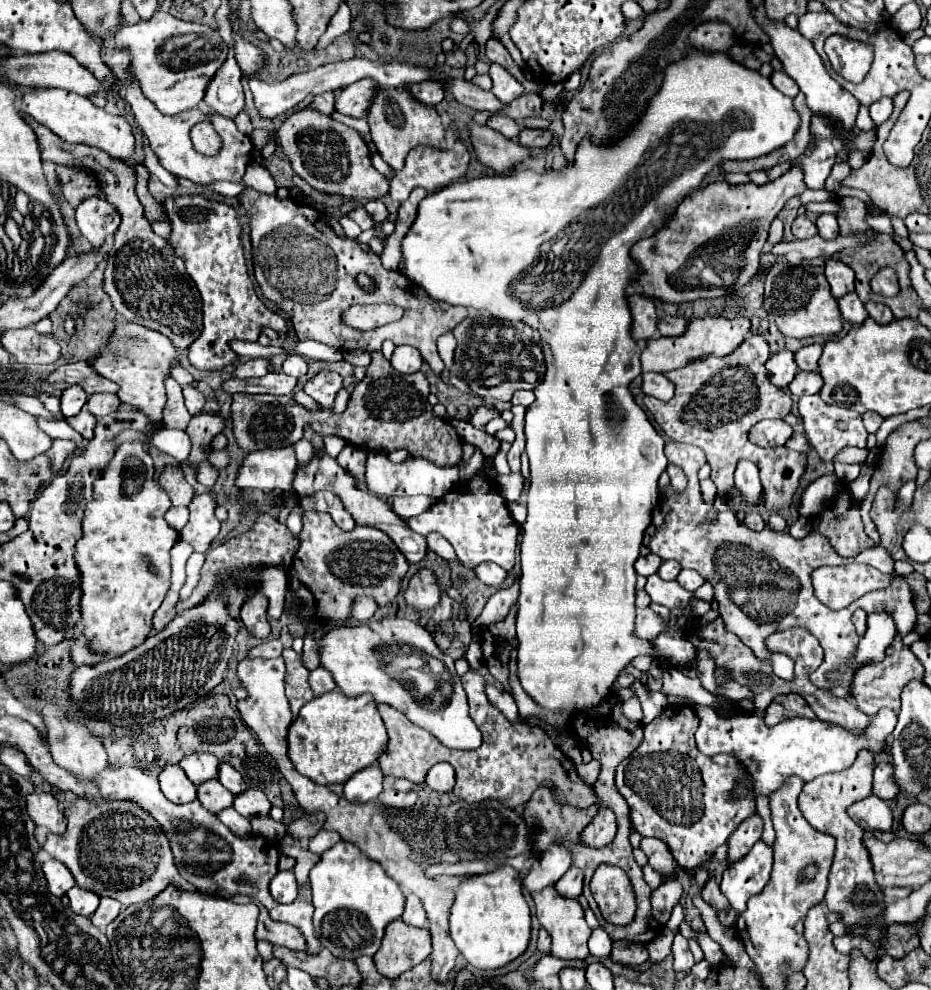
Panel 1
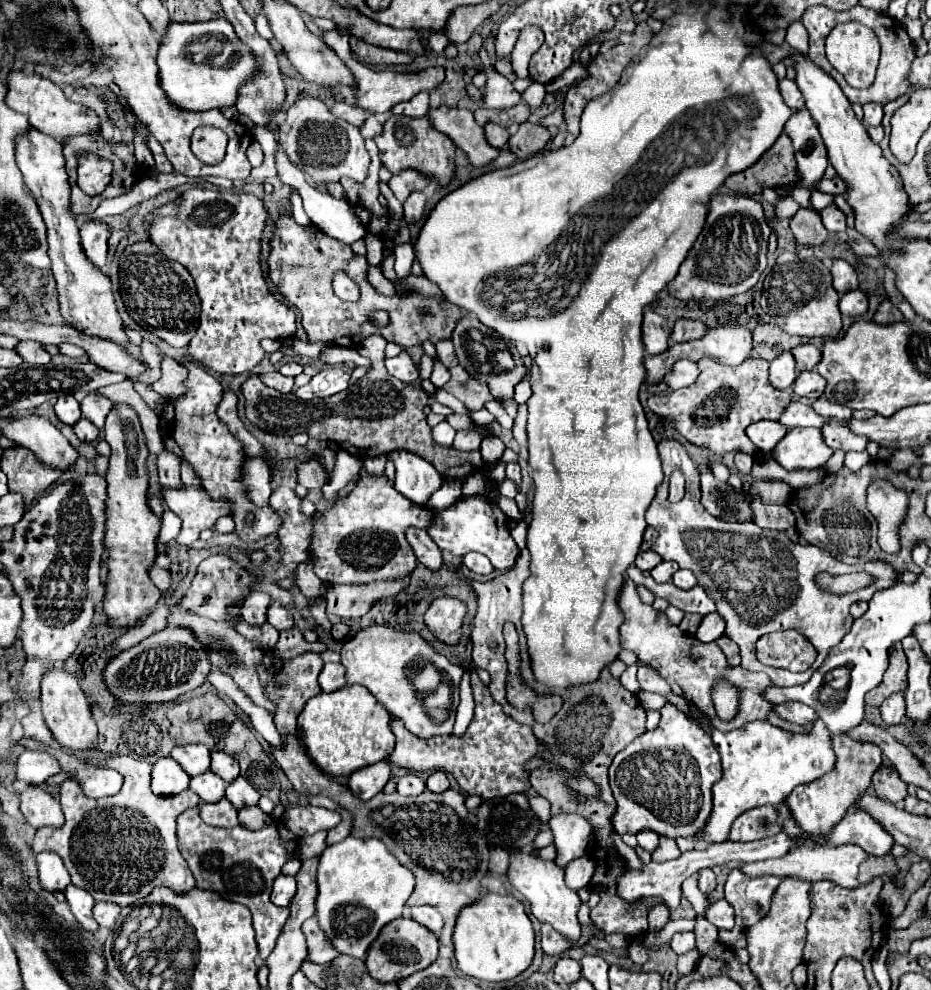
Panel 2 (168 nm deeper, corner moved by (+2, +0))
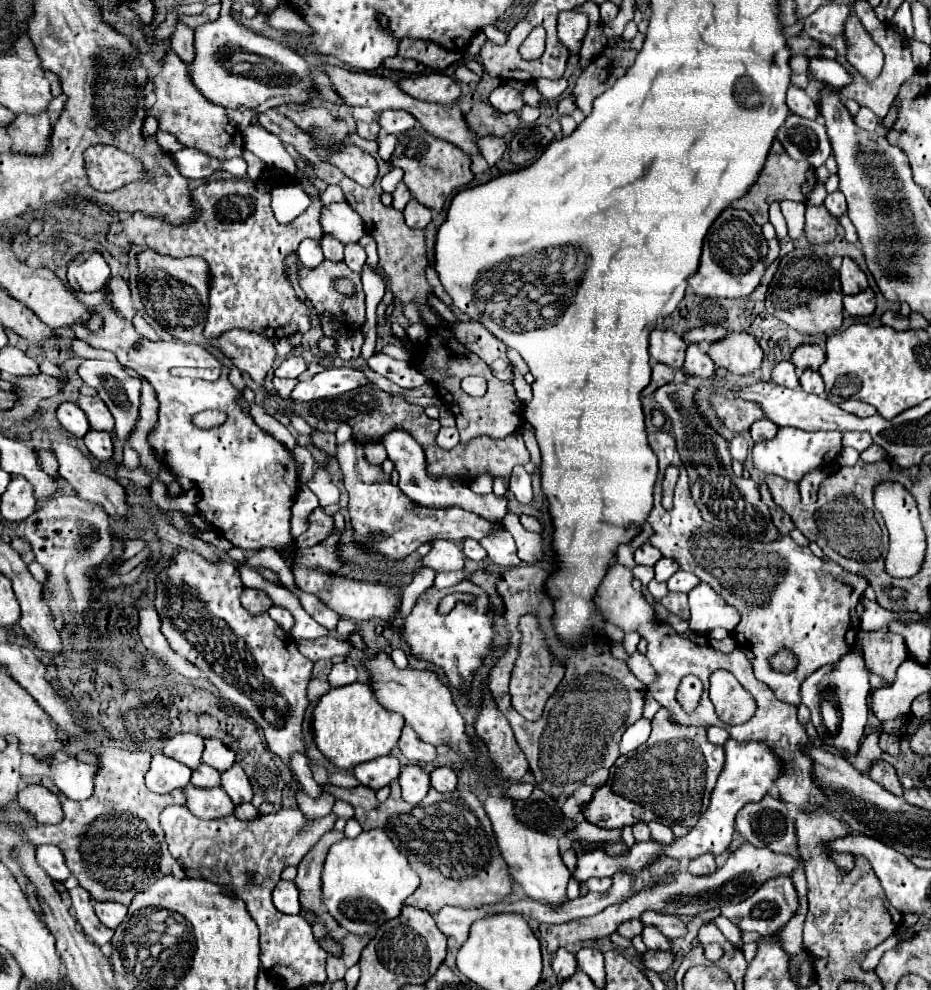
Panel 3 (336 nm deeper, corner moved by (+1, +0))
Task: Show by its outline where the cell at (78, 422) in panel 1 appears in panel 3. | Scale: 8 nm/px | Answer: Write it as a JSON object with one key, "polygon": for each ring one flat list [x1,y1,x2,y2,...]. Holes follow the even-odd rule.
{"polygon":[[90,430,86,436,84,436,84,444,86,448,90,450,90,454,102,462,108,462,114,454,114,446,112,446,112,438,108,432,96,432,96,430]]}

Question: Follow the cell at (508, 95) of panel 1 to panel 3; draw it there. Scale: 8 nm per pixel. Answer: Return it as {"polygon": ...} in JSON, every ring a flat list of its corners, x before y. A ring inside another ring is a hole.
{"polygon":[[498,86,490,94,490,104,500,112,520,112,522,106,524,106,522,92,514,90,510,86]]}

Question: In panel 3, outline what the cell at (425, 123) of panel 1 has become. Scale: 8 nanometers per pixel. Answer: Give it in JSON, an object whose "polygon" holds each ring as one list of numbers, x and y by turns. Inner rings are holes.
{"polygon":[[414,128,398,136,398,146,394,150,392,164,404,170,404,184,410,188,412,196,434,212,440,212,444,208,446,198,452,192,460,192,462,188,466,188,474,178,474,174,470,172,468,154,464,154,450,142,428,136,422,128]]}

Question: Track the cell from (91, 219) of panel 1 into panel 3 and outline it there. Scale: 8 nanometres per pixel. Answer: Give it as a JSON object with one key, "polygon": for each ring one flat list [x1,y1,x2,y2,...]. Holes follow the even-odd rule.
{"polygon":[[96,252,74,258,68,264,68,284,74,292,96,292,110,280,110,268]]}

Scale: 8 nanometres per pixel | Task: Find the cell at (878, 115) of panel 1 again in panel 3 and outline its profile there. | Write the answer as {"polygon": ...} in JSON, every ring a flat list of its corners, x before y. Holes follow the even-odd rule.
{"polygon":[[860,108,860,112,854,116,854,124,868,130,868,132,872,132,878,126,878,116,868,108]]}

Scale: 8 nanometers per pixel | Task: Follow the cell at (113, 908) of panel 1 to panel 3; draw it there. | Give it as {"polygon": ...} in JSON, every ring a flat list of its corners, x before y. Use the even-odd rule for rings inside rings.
{"polygon":[[96,902,94,910,96,910,96,916,100,918,100,922,112,930,118,928,128,914,128,908,120,902]]}

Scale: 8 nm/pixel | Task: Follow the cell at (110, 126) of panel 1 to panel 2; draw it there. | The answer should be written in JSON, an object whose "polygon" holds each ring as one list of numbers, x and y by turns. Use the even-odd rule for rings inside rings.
{"polygon":[[11,72,9,74,9,92,7,92,7,106,19,114,25,114,29,118,29,124,53,138,65,140,73,136,87,136,87,134,99,134,101,136,101,126,103,122,109,122,109,118,101,118,95,114,91,108,71,102,65,98,63,90,53,84,51,80,39,76,39,74,25,74,25,72]]}

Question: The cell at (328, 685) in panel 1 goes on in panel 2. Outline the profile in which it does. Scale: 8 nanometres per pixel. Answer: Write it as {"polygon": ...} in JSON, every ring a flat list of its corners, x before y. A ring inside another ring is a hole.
{"polygon":[[325,664,319,674,319,686,323,692,335,692,345,686,345,670,341,664]]}

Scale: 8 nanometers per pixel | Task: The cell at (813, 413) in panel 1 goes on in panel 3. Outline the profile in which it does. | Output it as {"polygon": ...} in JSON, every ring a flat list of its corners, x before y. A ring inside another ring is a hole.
{"polygon":[[848,432,848,434,844,434,842,444,844,446,852,446,854,450,862,452,862,450,866,450,872,444,872,436,864,434,864,432]]}

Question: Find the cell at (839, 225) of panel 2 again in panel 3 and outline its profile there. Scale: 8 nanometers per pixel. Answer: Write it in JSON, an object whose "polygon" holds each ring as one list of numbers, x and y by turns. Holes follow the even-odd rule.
{"polygon":[[840,190,828,194,824,206,826,206,828,212,830,212,832,216,836,216,836,218,840,218,842,214,846,214,846,198,844,198,844,194,842,194]]}

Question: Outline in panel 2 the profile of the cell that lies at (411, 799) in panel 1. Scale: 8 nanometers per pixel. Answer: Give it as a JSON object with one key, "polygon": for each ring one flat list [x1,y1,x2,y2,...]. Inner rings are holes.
{"polygon":[[407,774,397,780,397,792,401,796,419,796,425,790,425,782,417,774]]}

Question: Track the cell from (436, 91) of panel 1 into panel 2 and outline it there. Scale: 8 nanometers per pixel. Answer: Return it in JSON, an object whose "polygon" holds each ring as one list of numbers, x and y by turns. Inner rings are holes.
{"polygon":[[421,92,421,94,415,94,415,98,407,100,407,102,399,102,391,112,393,114,405,114,405,116,411,116,411,118,421,118,421,116,427,116,429,114,429,94,427,92]]}

